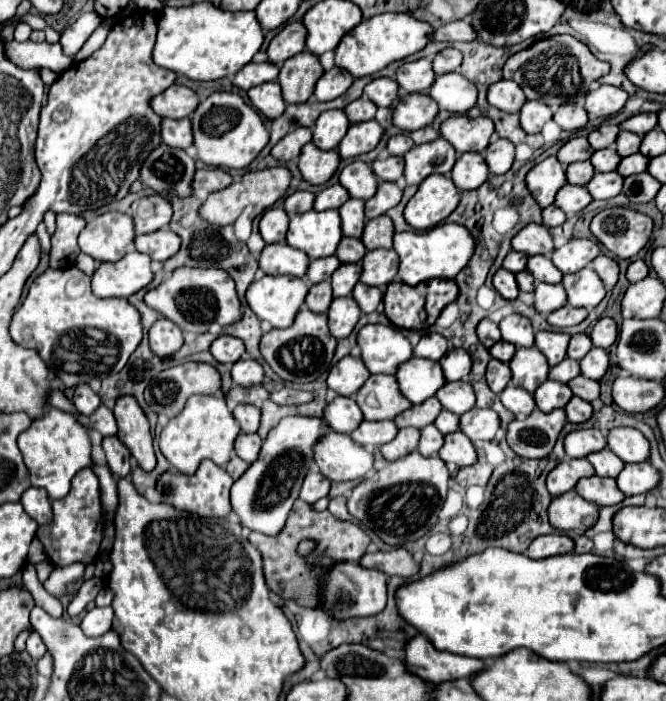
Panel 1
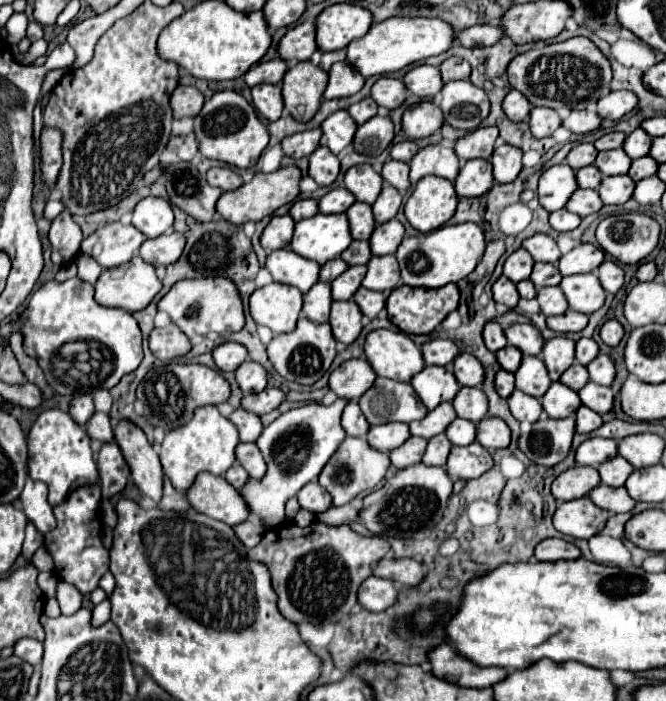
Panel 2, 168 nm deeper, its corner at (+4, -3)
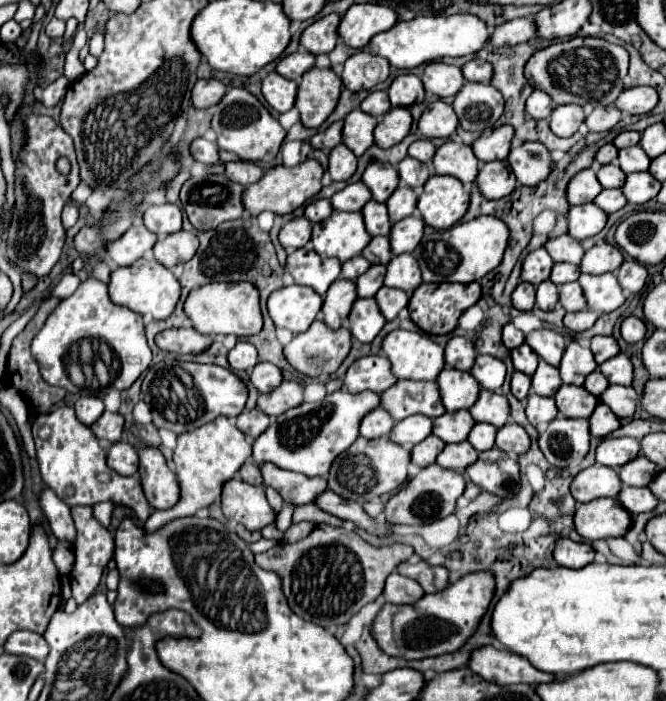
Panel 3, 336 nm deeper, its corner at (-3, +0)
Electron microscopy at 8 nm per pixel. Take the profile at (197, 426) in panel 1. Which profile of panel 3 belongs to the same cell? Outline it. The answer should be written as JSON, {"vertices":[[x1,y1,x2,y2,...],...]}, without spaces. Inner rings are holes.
{"vertices":[[217,417,213,423,207,423,205,427,179,435,173,461,181,485,181,499,171,509,155,511,145,521,143,531,153,533,157,531,157,527,165,527,165,523,173,519,195,515,199,509,205,509,211,503,215,503,221,497,221,487,235,477,235,473,249,457,251,457,251,445,247,443,245,435,227,417]]}

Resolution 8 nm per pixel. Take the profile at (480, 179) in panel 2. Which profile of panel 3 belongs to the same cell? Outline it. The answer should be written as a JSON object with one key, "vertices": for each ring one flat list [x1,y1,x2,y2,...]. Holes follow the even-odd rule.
{"vertices":[[491,161,481,167,477,175,477,185,483,197,503,199,515,189,517,179,509,167,509,161]]}

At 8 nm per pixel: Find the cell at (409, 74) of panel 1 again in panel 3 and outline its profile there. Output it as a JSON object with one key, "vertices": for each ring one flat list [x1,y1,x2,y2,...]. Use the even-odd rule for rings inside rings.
{"vertices":[[435,61,425,67,423,85,427,93,437,95,439,99,447,99,457,95,457,91,465,85,465,77,459,67]]}

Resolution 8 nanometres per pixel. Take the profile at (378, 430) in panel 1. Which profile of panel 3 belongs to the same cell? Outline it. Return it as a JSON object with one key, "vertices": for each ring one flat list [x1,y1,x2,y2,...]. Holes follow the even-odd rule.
{"vertices":[[413,415,403,421,397,421,389,437,405,449,413,449,417,443,427,439,429,433,433,433,433,419,425,415]]}

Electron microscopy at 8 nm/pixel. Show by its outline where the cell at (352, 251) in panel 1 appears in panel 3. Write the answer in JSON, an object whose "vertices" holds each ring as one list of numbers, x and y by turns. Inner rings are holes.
{"vertices":[[373,237,371,243,365,247,363,257,373,265,387,265,393,253,389,251,389,239,387,237]]}

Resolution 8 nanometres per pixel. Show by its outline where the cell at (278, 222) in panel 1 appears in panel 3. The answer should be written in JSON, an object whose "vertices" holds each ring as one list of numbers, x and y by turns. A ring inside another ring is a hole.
{"vertices":[[305,217,289,221,279,233,279,241,285,249,301,249,309,243,309,239,311,239,311,223]]}

